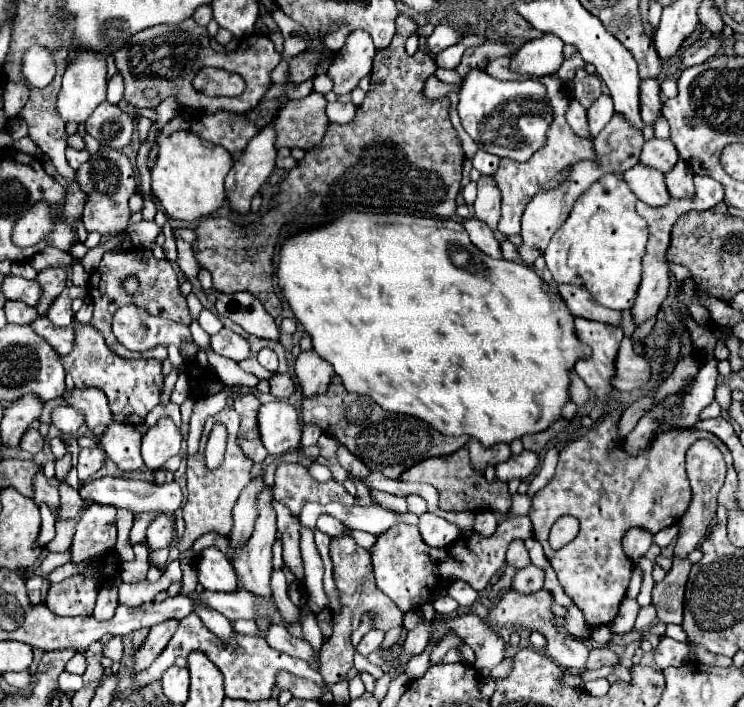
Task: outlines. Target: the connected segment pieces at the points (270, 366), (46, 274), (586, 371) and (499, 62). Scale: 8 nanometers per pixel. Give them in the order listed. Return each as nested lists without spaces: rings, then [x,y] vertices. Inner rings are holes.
[[[263,348],[263,350],[257,354],[257,358],[259,358],[259,364],[261,364],[263,368],[267,368],[267,370],[271,370],[271,372],[277,370],[277,354],[275,354],[271,348]]]
[[[47,268],[39,272],[35,280],[43,286],[43,298],[39,298],[35,310],[39,316],[47,316],[47,306],[51,306],[51,302],[65,290],[67,268]]]
[[[575,318],[575,328],[577,328],[577,336],[579,340],[583,340],[587,346],[593,348],[593,356],[589,360],[579,360],[575,366],[575,372],[585,380],[585,384],[593,390],[595,394],[595,408],[589,413],[589,417],[593,421],[598,421],[605,414],[605,402],[611,398],[613,392],[613,376],[615,376],[615,358],[617,358],[617,350],[619,350],[619,342],[623,340],[623,332],[617,330],[615,326],[609,324],[599,324],[593,320],[585,320],[585,318]]]
[[[505,56],[505,58],[497,58],[497,60],[491,60],[489,64],[487,64],[487,72],[491,74],[491,76],[495,76],[495,78],[499,78],[499,80],[525,80],[525,78],[529,78],[529,76],[523,76],[523,74],[515,74],[515,72],[511,72],[509,70],[509,56]]]

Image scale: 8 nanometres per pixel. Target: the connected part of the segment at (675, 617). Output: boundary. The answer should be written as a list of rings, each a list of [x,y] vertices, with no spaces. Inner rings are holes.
[[[673,558],[673,568],[653,588],[653,606],[657,608],[657,618],[665,624],[683,622],[683,592],[689,570],[689,558]]]

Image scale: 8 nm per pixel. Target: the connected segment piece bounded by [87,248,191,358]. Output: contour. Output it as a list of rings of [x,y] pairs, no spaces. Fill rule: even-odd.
[[[135,248],[135,250],[129,250],[129,252],[107,252],[103,256],[99,268],[89,276],[87,288],[89,288],[89,298],[93,300],[93,306],[95,306],[91,326],[95,330],[99,330],[103,334],[107,346],[123,358],[135,358],[135,354],[129,352],[127,348],[123,348],[111,332],[111,318],[113,318],[115,310],[119,310],[123,304],[135,304],[147,308],[151,315],[155,314],[155,316],[163,316],[163,318],[169,318],[169,320],[175,320],[175,322],[191,324],[187,302],[179,292],[179,280],[177,280],[177,274],[175,274],[171,262],[165,260],[165,258],[157,260],[153,256],[153,252],[147,250],[147,248]],[[129,276],[139,280],[139,288],[131,294],[125,292],[125,288],[123,288],[123,280],[129,278]]]

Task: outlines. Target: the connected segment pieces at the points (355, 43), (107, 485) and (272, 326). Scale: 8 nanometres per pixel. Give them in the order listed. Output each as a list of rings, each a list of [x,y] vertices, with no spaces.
[[[353,30],[347,36],[345,46],[327,68],[327,76],[333,80],[333,92],[337,96],[349,94],[359,80],[371,72],[375,52],[373,40],[365,30]]]
[[[99,478],[99,480],[91,480],[91,482],[81,482],[79,494],[83,500],[91,500],[95,504],[111,504],[115,508],[127,508],[131,512],[175,514],[183,504],[181,488],[175,480],[159,486],[159,484],[141,482],[141,480],[127,480],[127,478]]]
[[[217,294],[215,308],[221,316],[239,324],[247,334],[279,342],[279,326],[253,294]]]

